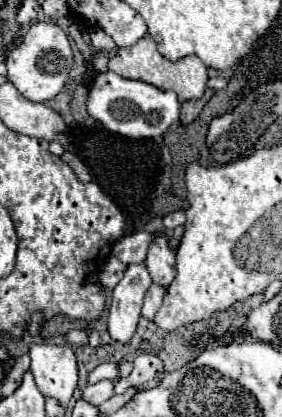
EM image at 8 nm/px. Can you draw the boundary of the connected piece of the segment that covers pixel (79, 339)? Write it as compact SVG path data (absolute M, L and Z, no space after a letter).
M71 329L69 333L65 333L65 341L69 345L85 345L87 343L87 333L81 329Z

